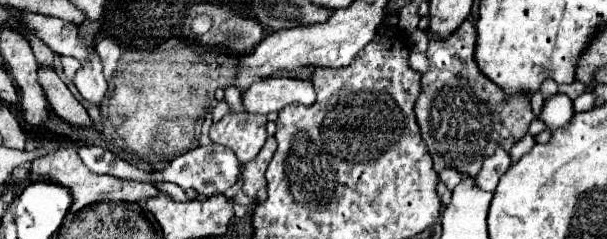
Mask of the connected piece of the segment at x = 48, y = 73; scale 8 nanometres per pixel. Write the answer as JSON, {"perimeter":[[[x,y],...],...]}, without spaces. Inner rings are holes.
{"perimeter":[[[40,66],[38,70],[38,80],[40,86],[48,98],[50,108],[68,124],[74,126],[90,126],[92,120],[86,112],[86,108],[74,98],[74,94],[68,90],[68,86],[60,80],[60,76],[56,74],[54,68],[48,66]]]}

